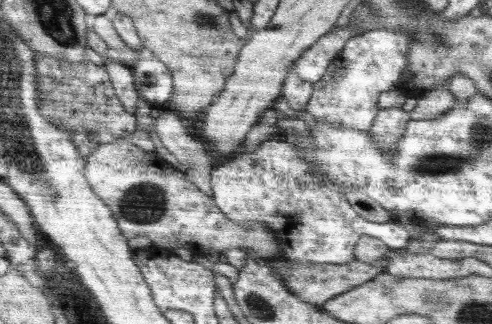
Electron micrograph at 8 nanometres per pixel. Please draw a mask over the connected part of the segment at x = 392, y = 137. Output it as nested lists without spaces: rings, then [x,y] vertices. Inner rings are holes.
[[[401,107],[379,109],[368,132],[372,133],[372,139],[378,144],[378,148],[384,154],[390,154],[396,150],[394,146],[405,134],[409,122],[411,112],[406,112]]]

